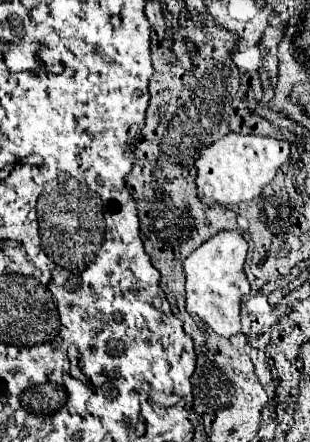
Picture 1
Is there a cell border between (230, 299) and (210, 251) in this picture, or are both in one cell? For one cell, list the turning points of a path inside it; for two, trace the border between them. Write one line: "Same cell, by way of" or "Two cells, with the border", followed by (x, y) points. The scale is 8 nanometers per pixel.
Same cell, by way of (217, 275)

